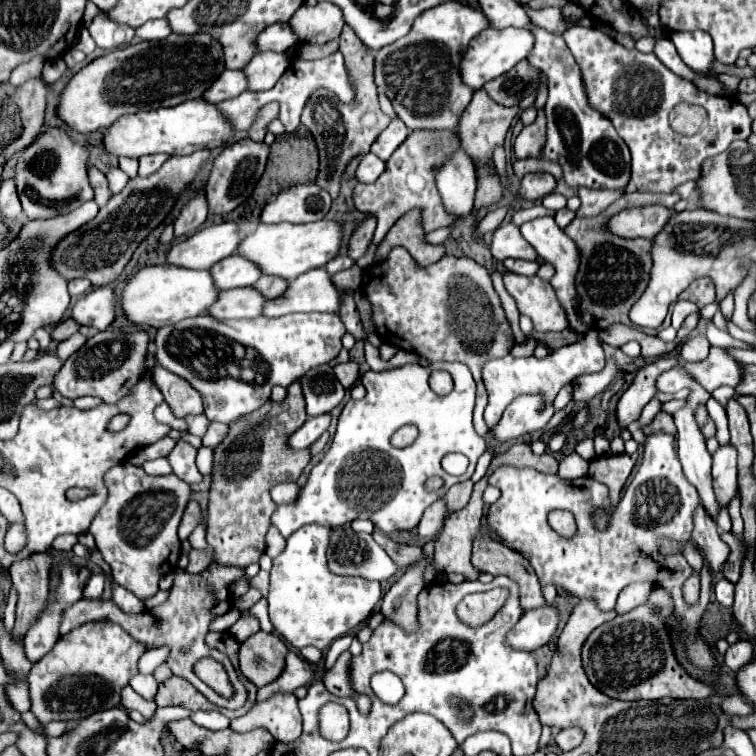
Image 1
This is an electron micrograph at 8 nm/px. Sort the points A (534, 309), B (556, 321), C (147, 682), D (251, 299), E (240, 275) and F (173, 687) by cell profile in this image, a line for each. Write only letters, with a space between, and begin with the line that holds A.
A B
C
D
E
F

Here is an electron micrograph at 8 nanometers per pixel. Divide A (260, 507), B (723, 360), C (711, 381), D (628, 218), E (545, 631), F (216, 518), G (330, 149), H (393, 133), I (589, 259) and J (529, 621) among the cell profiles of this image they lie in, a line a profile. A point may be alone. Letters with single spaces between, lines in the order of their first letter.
A F
B C
D
E J
G
H
I

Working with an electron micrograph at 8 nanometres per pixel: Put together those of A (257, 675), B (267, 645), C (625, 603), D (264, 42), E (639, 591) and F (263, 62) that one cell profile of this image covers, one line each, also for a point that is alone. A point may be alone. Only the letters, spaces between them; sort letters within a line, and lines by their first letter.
A B
C E
D
F

